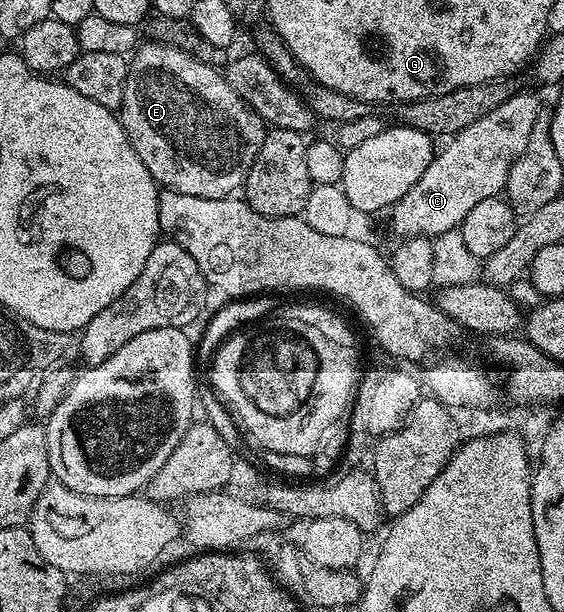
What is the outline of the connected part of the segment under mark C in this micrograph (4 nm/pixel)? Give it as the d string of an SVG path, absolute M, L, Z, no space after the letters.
M523 90L516 93L504 106L496 106L492 114L484 114L480 122L472 122L455 136L449 137L446 144L430 161L428 170L420 174L420 182L404 194L389 213L390 224L394 227L395 237L429 236L431 238L455 231L462 219L484 198L499 195L508 182L512 164L520 158L528 144L529 135L540 115L538 100L533 91Z

